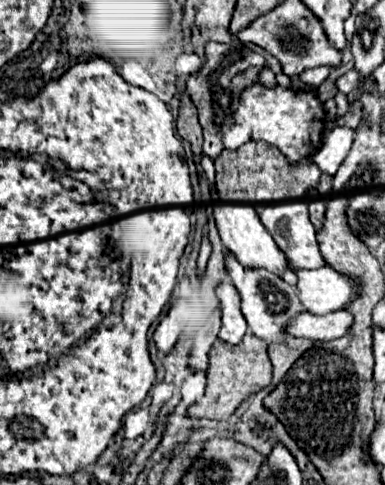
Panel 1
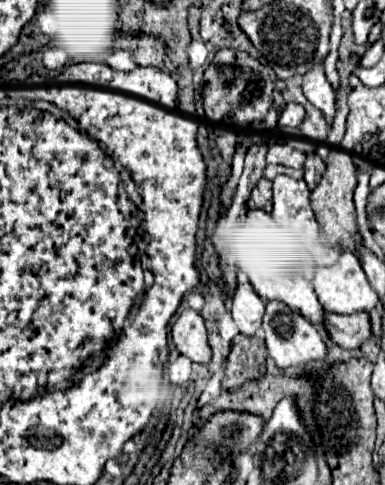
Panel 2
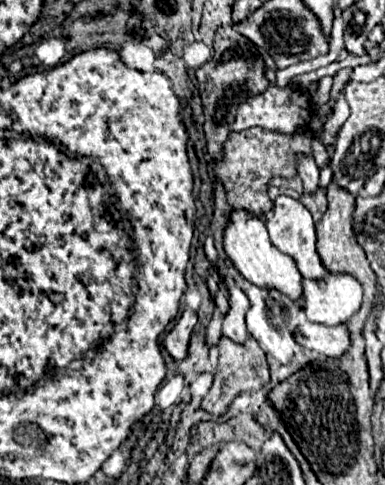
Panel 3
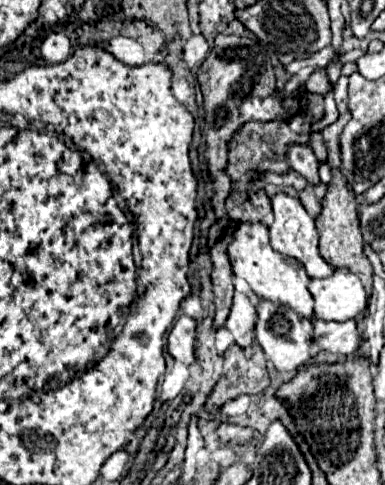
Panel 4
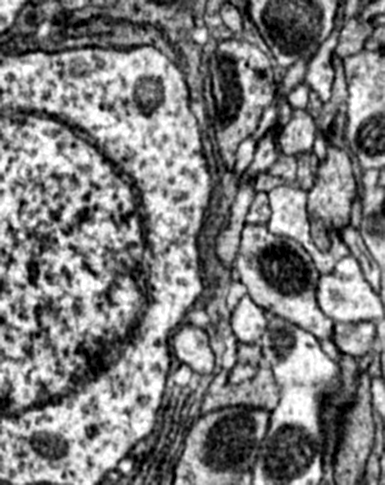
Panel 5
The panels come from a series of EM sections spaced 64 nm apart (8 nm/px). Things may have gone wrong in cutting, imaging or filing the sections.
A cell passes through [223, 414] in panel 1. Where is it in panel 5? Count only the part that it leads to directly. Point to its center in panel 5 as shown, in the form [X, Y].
[248, 355]

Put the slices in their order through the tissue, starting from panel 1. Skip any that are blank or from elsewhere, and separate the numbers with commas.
1, 3, 4, 2, 5

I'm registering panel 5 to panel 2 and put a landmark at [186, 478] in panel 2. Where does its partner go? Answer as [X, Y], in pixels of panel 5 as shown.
[185, 482]

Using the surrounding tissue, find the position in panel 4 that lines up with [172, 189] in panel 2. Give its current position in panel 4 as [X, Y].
[170, 203]

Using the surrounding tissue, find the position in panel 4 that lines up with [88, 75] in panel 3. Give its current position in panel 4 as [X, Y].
[87, 75]

